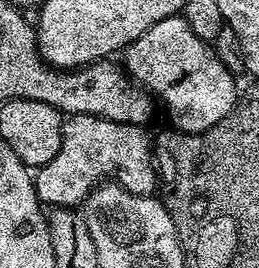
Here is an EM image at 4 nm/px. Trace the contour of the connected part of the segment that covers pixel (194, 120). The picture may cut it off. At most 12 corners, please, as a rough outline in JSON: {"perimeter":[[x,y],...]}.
{"perimeter":[[184,16],[143,31],[123,68],[202,133],[237,103],[235,74]]}

